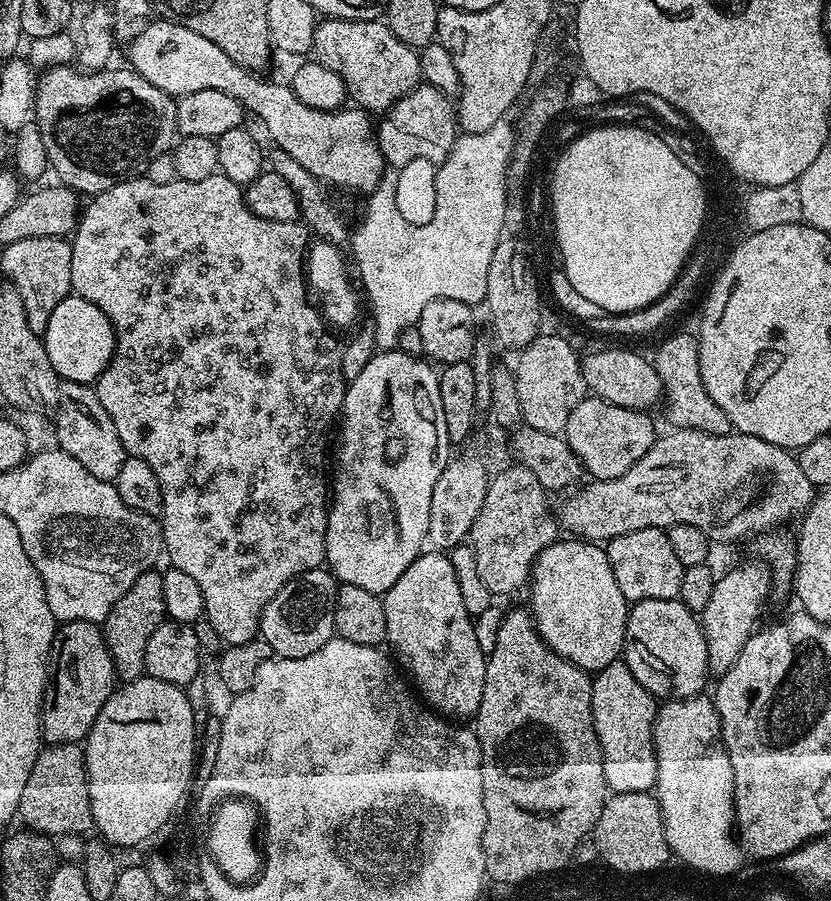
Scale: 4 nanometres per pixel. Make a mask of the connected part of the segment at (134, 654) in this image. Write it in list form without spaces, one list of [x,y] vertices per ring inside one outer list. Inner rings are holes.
[[[146,570],[138,574],[138,578],[134,578],[134,586],[130,586],[130,590],[126,590],[126,594],[114,602],[102,625],[112,665],[121,681],[136,680],[145,675],[146,642],[150,642],[150,634],[154,634],[154,630],[158,630],[165,619],[166,598],[162,598],[162,575],[156,570]]]

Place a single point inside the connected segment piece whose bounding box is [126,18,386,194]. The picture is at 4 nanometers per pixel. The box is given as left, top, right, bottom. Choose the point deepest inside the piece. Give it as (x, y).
(339, 148)

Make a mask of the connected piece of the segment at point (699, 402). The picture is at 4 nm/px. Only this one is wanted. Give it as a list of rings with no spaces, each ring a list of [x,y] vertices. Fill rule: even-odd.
[[[676,332],[668,336],[656,348],[654,363],[656,373],[664,387],[662,397],[663,407],[668,407],[668,420],[673,429],[689,428],[702,430],[706,434],[728,436],[733,432],[730,418],[722,411],[722,406],[706,394],[706,386],[702,386],[702,370],[698,362],[699,339],[688,332]]]

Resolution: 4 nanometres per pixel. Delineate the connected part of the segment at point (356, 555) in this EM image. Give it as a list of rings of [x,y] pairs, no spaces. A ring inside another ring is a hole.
[[[380,350],[366,362],[362,374],[358,378],[347,381],[344,389],[344,406],[342,415],[338,420],[338,432],[340,428],[340,445],[335,445],[334,460],[336,456],[336,480],[330,484],[330,507],[328,510],[328,525],[326,526],[326,550],[324,558],[326,567],[340,584],[358,586],[362,590],[370,590],[374,595],[383,597],[384,593],[402,578],[402,573],[410,562],[414,562],[425,551],[428,539],[428,527],[430,526],[430,497],[434,494],[434,482],[442,470],[446,470],[450,459],[450,441],[446,434],[446,418],[442,415],[442,394],[440,393],[440,377],[437,369],[427,359],[419,356],[411,356],[399,350]]]

